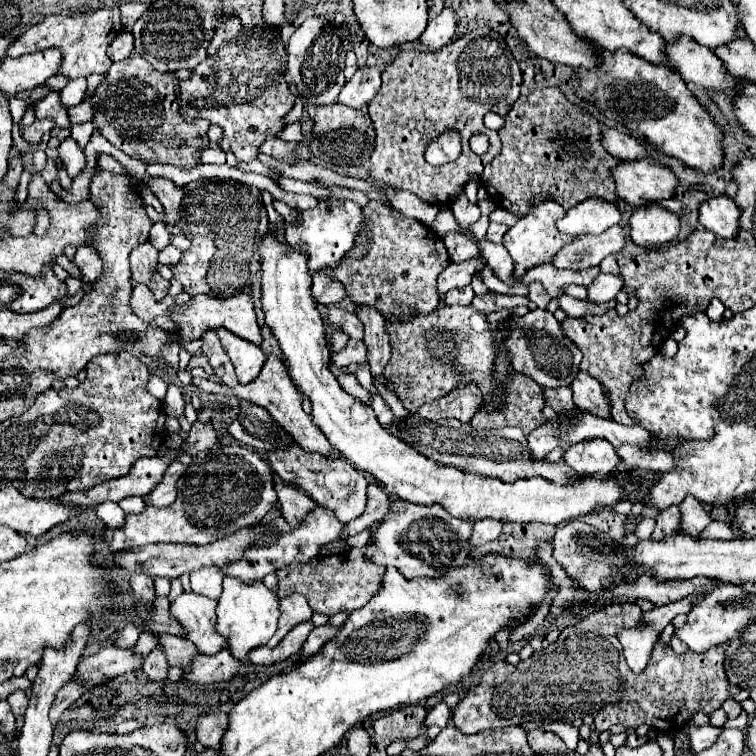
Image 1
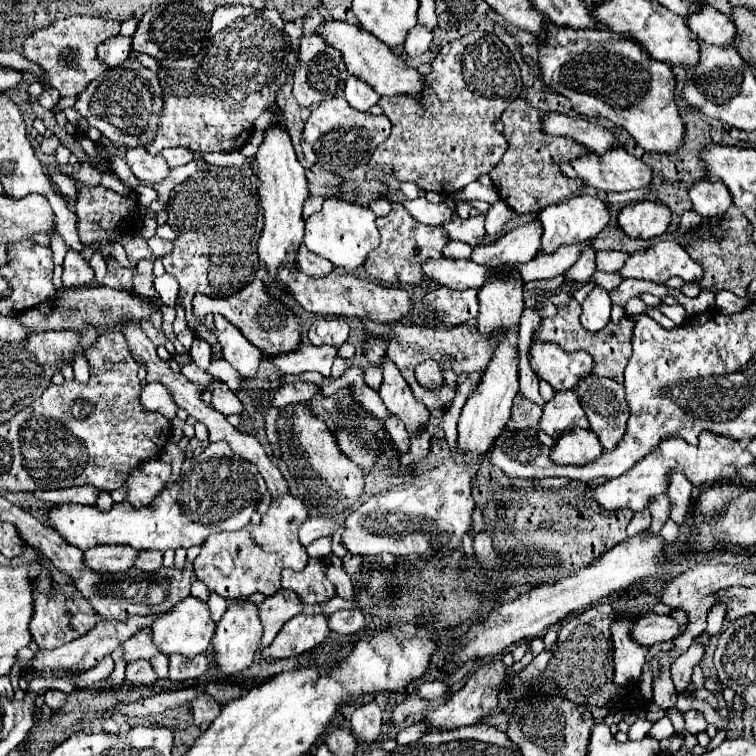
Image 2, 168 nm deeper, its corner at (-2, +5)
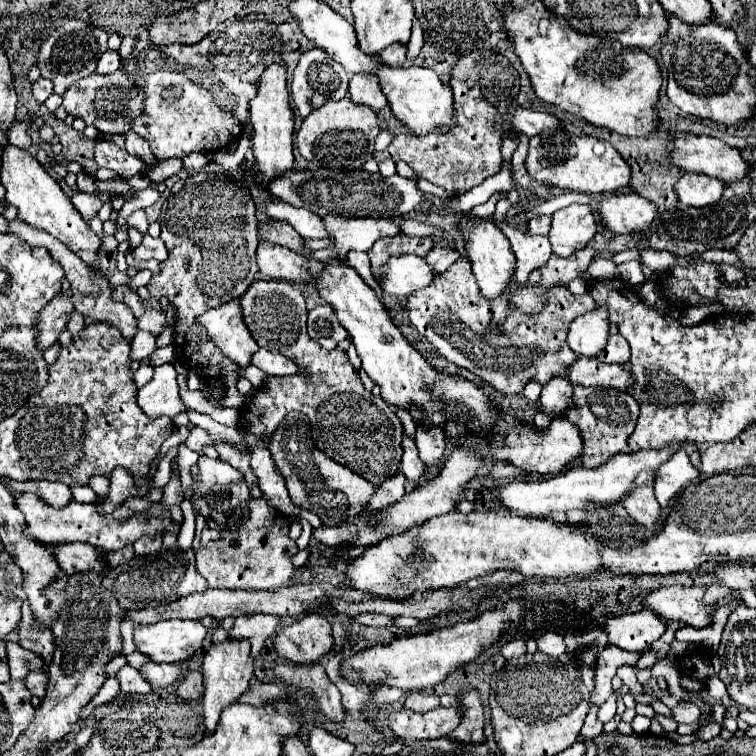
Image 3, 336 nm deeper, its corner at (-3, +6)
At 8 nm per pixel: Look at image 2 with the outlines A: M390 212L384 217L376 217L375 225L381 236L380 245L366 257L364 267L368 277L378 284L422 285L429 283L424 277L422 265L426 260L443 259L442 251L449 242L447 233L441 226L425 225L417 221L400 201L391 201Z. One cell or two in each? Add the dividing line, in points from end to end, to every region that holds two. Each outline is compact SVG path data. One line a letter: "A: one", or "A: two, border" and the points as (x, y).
A: one

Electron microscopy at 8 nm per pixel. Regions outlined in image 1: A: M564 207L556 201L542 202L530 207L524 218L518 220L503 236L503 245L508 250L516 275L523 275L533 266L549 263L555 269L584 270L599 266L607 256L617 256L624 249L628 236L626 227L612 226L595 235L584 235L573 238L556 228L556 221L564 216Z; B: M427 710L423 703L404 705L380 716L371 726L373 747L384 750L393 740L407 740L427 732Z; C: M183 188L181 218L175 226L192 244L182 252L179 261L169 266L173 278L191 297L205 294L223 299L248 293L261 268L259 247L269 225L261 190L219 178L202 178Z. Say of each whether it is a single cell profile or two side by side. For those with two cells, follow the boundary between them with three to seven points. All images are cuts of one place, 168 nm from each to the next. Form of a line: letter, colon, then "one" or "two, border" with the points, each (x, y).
A: two, border (573, 238), (560, 249), (549, 262)
B: one
C: one

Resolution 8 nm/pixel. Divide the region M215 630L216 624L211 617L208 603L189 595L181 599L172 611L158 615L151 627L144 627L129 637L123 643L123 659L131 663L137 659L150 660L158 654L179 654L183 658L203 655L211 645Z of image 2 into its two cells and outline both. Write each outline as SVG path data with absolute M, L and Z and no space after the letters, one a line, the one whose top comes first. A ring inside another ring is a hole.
M192 595L180 600L172 611L157 616L151 625L152 638L161 654L166 656L179 654L183 658L203 655L211 645L216 624L211 617L210 608L206 601L200 601Z
M144 627L136 631L132 637L129 637L123 643L123 659L127 663L134 662L137 659L150 660L158 654L161 654L161 652L153 642L151 627Z

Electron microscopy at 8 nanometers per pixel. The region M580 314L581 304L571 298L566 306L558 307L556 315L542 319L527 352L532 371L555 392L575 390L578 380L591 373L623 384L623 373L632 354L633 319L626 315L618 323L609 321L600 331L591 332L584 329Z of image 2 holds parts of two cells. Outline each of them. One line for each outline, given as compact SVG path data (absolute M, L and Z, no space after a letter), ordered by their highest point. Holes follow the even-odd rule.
M574 298L566 306L558 307L556 315L542 319L540 327L533 334L533 339L557 343L566 351L584 350L593 357L593 375L614 379L623 384L623 373L632 354L632 338L634 321L627 315L618 323L609 321L603 329L597 332L587 331L580 322L581 304Z
M533 339L527 354L532 371L555 392L575 390L578 380L593 372L593 357L584 350L566 351L557 343Z

